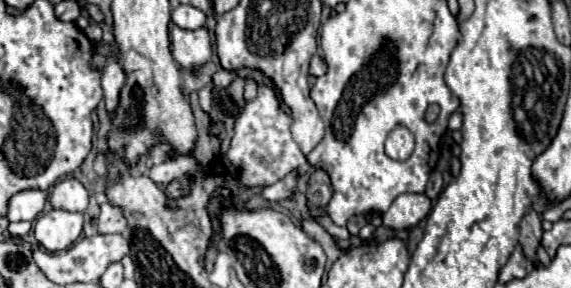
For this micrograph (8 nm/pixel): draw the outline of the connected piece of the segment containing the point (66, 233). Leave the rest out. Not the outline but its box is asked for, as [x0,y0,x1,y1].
[35,209,83,251]

